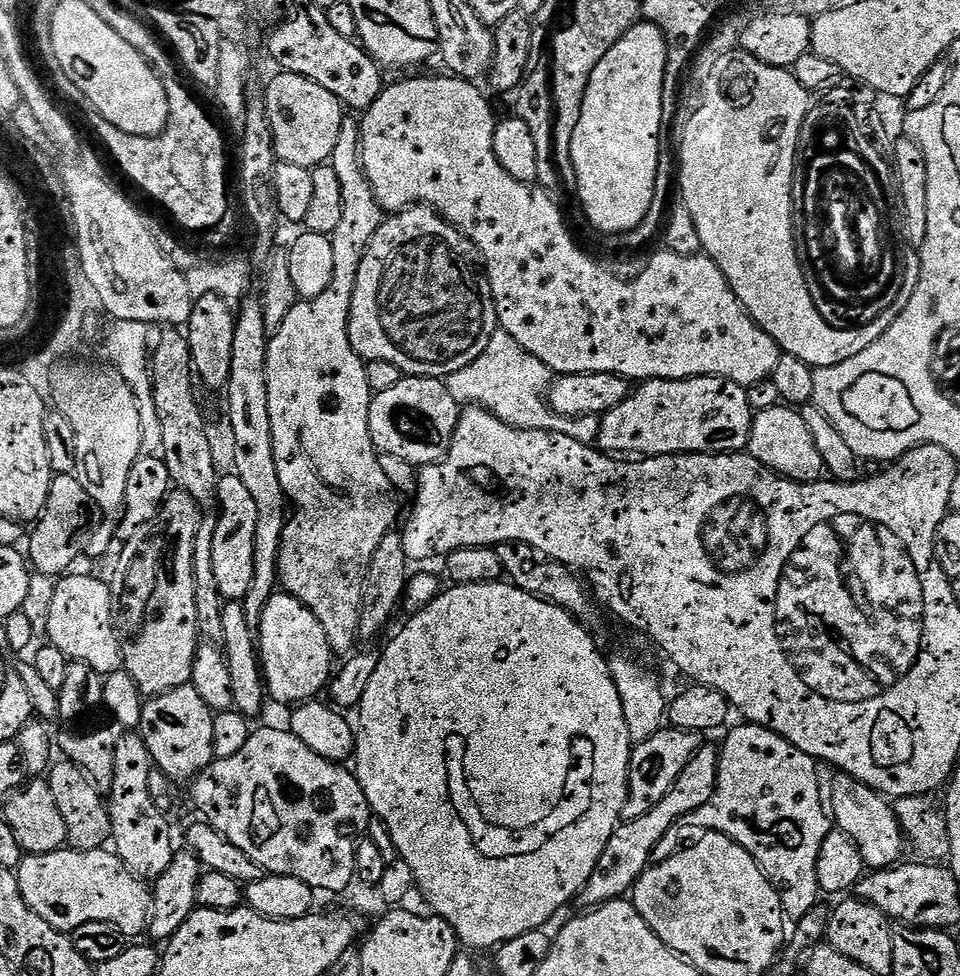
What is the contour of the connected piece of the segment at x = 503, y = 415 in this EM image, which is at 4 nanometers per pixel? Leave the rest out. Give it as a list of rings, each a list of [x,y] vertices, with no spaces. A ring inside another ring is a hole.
[[[497,330],[486,342],[486,350],[462,370],[450,374],[446,383],[450,394],[462,406],[475,406],[493,412],[502,422],[521,430],[550,430],[554,434],[566,434],[574,442],[595,445],[600,439],[600,416],[563,416],[548,404],[548,390],[554,373],[530,350],[518,346],[514,338],[503,330]]]

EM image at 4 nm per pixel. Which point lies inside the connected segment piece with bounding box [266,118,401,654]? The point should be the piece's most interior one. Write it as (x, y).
(320, 401)

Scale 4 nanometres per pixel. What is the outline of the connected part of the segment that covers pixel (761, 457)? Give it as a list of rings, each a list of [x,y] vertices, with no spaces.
[[[792,406],[755,413],[747,451],[770,471],[776,472],[786,480],[812,484],[825,475],[822,454],[818,454],[818,446],[814,446],[814,437],[810,435],[810,430],[806,430],[806,422],[800,417],[799,411]]]

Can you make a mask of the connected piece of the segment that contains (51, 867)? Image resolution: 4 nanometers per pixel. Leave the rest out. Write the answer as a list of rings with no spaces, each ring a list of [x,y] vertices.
[[[99,848],[89,852],[61,850],[46,854],[28,854],[25,855],[19,868],[15,869],[15,874],[26,906],[30,906],[30,910],[38,914],[38,918],[50,922],[52,928],[57,928],[62,933],[71,934],[86,922],[110,922],[130,938],[139,937],[136,935],[147,929],[148,917],[152,911],[149,885],[134,875],[117,858],[115,851]]]

